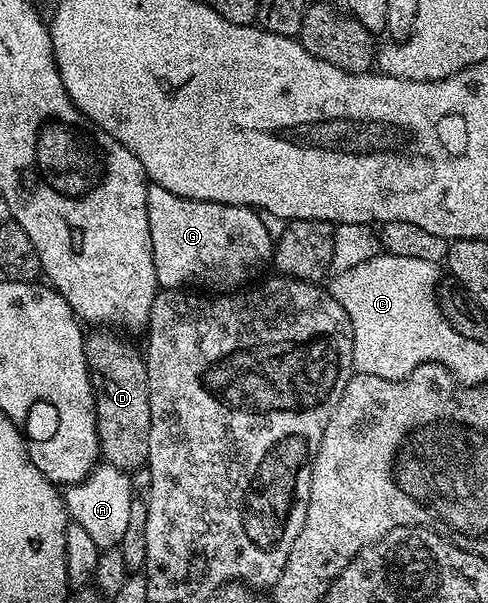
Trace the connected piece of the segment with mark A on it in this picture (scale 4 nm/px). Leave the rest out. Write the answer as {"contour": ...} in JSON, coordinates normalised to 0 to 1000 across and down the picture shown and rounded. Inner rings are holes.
{"contour":[[[213,766],[201,768],[178,794],[131,811],[129,828],[148,867],[170,872],[199,909],[213,912],[248,904],[252,886],[260,886],[260,869],[268,866],[268,833],[277,828],[277,803],[266,784]]]}

